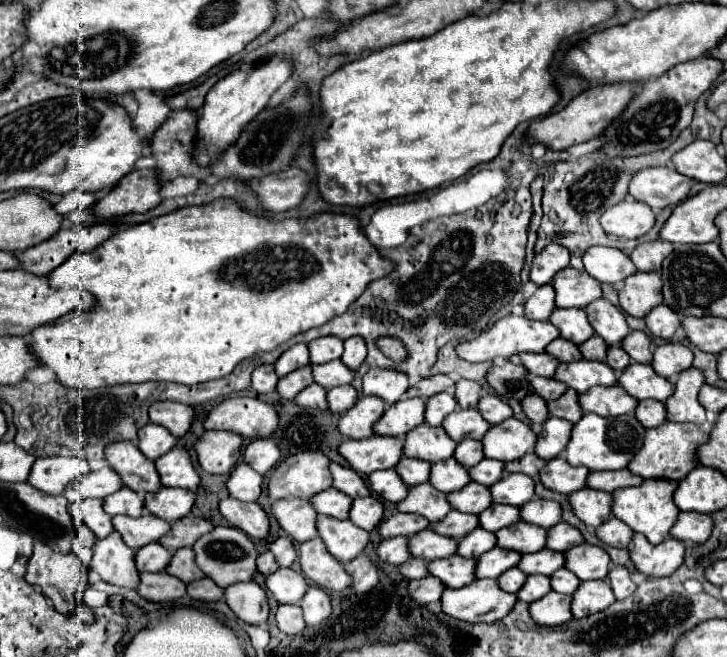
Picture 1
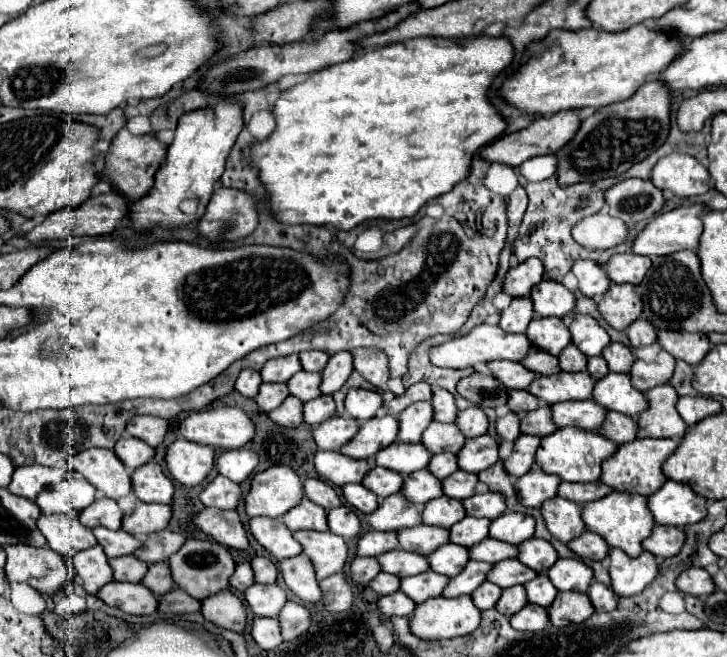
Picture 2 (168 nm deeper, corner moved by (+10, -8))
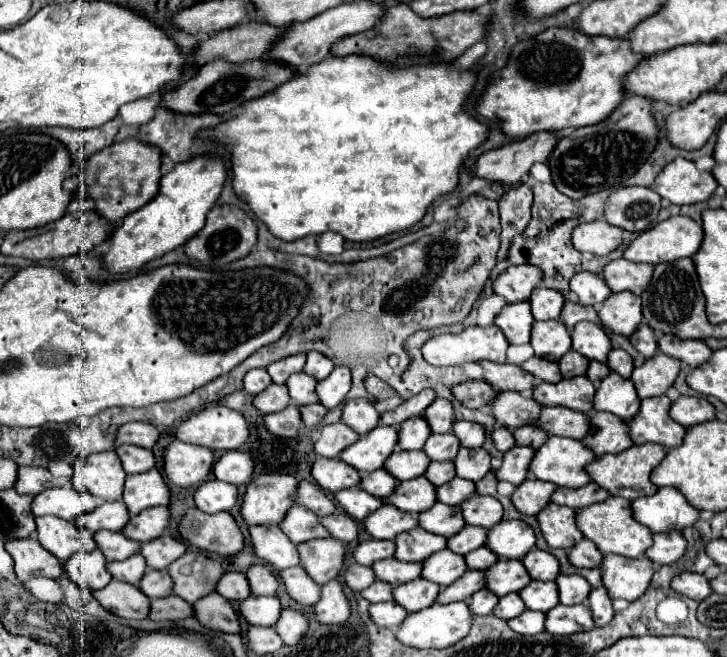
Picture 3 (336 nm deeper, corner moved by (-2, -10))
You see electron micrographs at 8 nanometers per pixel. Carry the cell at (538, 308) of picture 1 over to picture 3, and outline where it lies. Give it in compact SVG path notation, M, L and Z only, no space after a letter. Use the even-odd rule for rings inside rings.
M528 302L506 304L502 312L496 316L494 324L504 332L508 344L528 344L532 330L532 312Z

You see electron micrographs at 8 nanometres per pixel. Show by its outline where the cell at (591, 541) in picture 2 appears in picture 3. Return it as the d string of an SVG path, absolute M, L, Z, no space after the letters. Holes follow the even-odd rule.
M580 540L572 550L568 552L568 562L576 568L596 568L600 564L602 556L596 552L596 546L590 540Z

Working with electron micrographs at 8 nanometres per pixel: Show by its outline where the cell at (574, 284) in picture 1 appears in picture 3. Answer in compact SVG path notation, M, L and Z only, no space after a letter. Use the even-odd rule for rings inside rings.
M536 286L530 294L530 306L534 320L554 320L560 316L564 298L560 298L560 292L552 292L550 288Z

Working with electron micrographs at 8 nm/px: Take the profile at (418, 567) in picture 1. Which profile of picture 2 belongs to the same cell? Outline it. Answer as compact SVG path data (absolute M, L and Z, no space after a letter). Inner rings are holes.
M380 572L368 586L374 592L378 592L380 596L386 596L386 594L392 594L392 592L400 590L400 578L396 578L394 574L388 574L388 572Z

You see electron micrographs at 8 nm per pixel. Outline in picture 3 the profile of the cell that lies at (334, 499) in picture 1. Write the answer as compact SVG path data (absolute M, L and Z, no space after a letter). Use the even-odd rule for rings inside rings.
M292 506L286 516L280 522L280 530L294 542L294 544L302 544L306 540L314 540L314 538L324 538L328 536L328 532L324 532L324 528L320 528L318 524L318 516L312 516L310 512L304 512L302 508Z

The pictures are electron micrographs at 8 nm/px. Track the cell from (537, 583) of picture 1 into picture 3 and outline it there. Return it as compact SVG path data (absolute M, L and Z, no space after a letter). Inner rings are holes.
M516 592L508 594L508 596L502 596L496 604L496 608L492 610L492 614L496 618L502 618L502 620L510 620L514 616L520 616L520 612L524 612L524 602L520 600L520 596Z

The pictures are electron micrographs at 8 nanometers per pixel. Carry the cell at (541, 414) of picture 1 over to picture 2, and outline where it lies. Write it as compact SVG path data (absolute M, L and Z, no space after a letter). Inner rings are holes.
M508 412L504 418L498 418L496 430L502 440L514 442L520 436L520 418L516 416L516 412Z

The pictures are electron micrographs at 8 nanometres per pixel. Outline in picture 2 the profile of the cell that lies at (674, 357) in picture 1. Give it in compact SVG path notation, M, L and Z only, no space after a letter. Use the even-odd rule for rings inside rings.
M660 350L660 354L652 362L636 360L632 370L630 370L632 386L646 392L646 390L650 390L654 386L666 384L674 374L674 366L676 366L676 360L666 350Z

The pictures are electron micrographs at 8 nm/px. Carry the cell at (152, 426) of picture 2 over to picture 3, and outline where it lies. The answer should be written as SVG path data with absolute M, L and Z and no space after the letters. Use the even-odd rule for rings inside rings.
M128 422L128 424L124 424L124 426L120 426L116 430L114 444L116 446L120 446L120 444L134 444L134 446L140 446L140 448L152 448L158 438L160 438L160 432L152 424Z

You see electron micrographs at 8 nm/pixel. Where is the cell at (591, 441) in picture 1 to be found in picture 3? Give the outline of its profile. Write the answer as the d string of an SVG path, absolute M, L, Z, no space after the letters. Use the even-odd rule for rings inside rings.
M548 436L548 440L536 450L528 470L536 480L552 482L562 488L580 488L588 484L584 466L596 458L592 450L584 448L580 440L564 440Z

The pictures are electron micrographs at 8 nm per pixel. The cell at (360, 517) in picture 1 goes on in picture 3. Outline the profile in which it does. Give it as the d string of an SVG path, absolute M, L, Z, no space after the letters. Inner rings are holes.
M336 512L320 518L320 524L328 530L328 534L340 542L356 542L358 540L358 522L352 520L344 512Z

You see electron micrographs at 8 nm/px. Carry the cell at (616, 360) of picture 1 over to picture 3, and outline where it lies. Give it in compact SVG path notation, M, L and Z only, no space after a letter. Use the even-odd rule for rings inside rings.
M590 362L590 364L588 364L588 372L586 372L586 376L592 380L594 386L598 386L608 374L610 374L610 370L608 370L606 364L602 364L602 362Z

